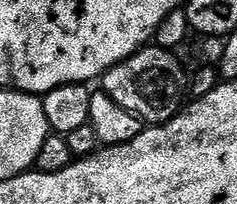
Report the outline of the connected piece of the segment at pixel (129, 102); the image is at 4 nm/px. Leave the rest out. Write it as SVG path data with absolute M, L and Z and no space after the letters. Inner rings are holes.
M140 49L126 61L108 69L104 77L100 78L100 88L108 97L115 99L115 103L119 103L123 111L131 111L146 126L166 125L187 104L187 73L185 77L185 69L177 56L176 52L168 49Z

